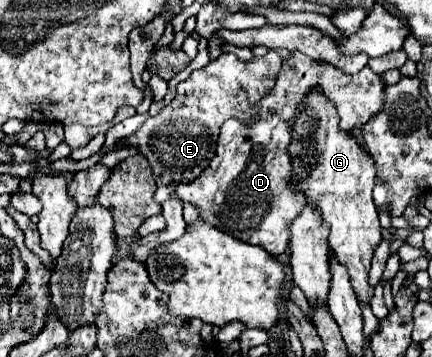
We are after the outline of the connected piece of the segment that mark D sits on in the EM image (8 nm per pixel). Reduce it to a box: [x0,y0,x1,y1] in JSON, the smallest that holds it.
[153,51,385,255]

